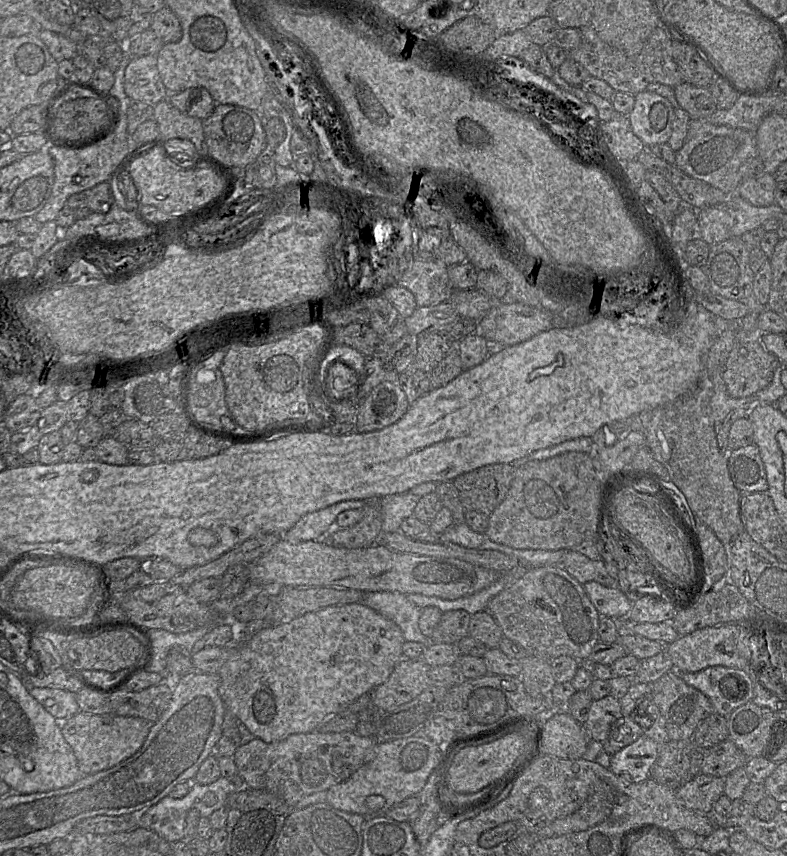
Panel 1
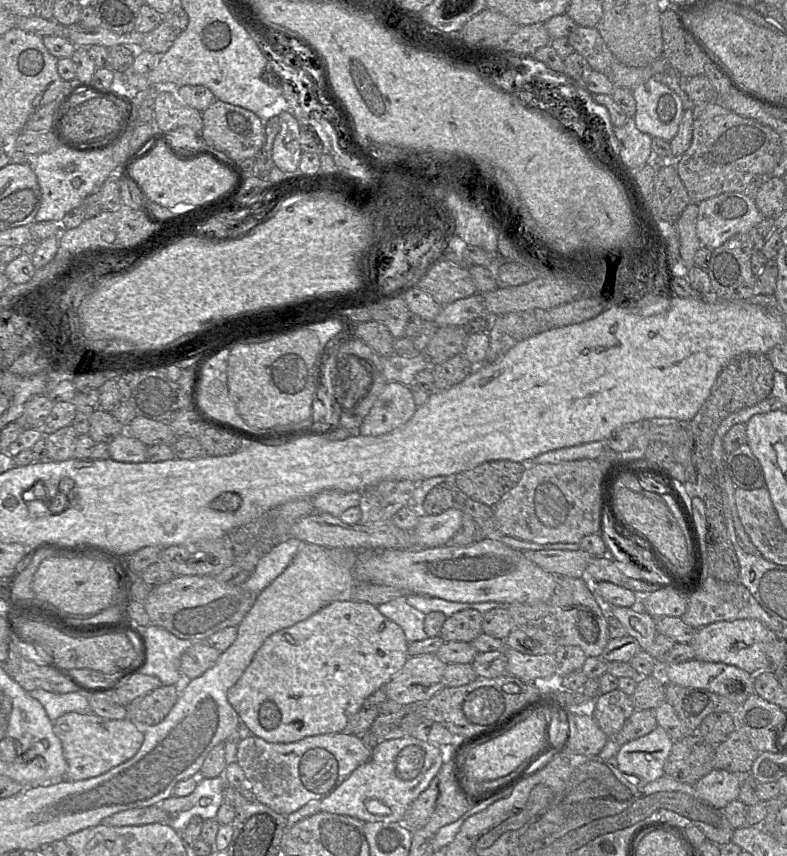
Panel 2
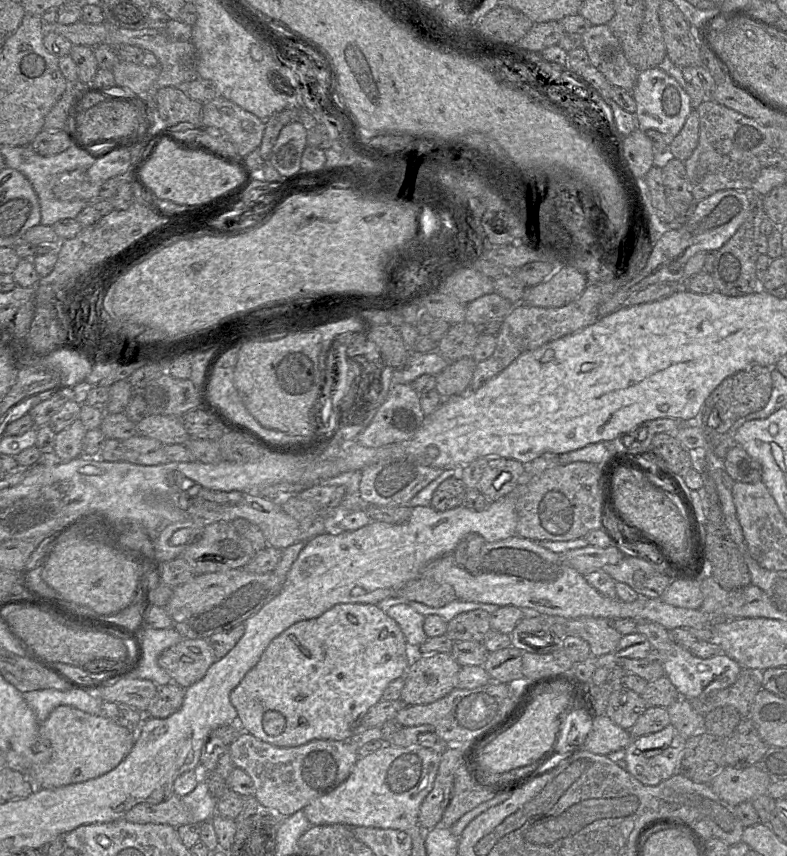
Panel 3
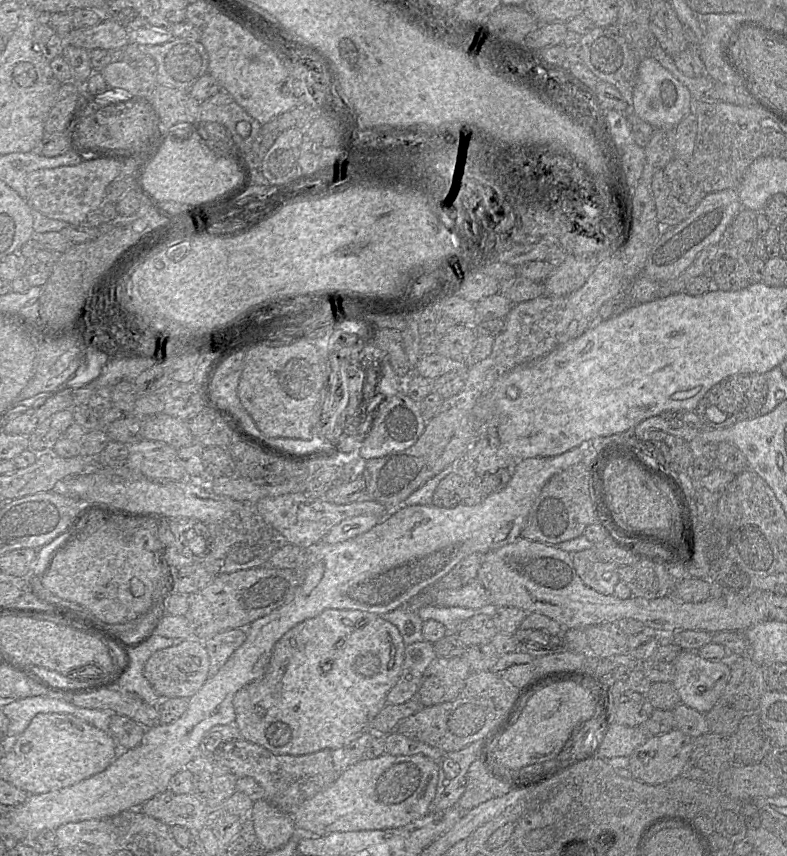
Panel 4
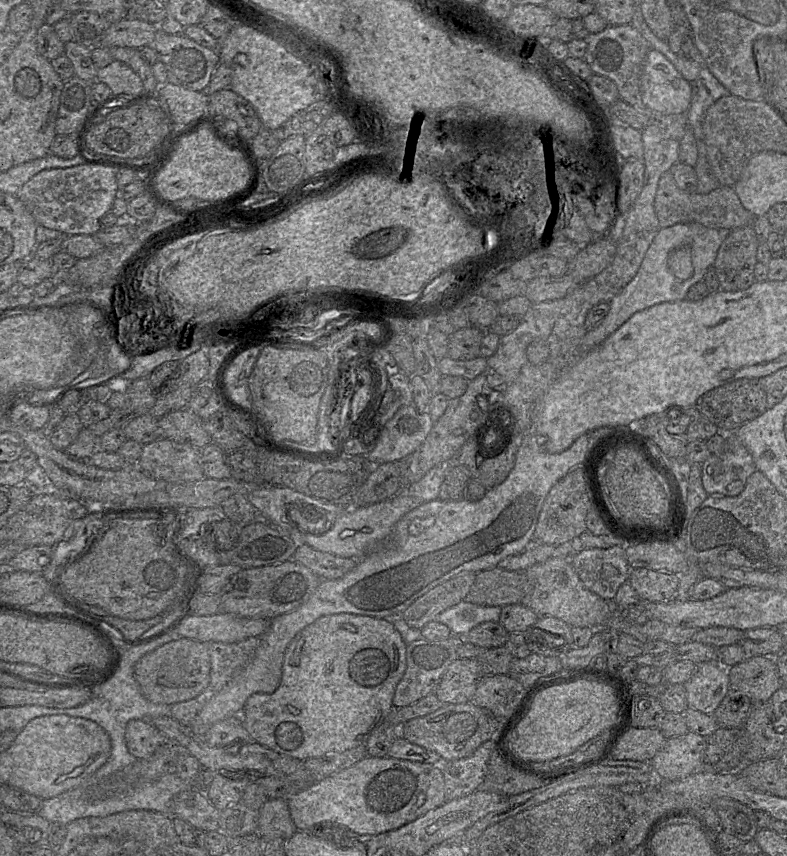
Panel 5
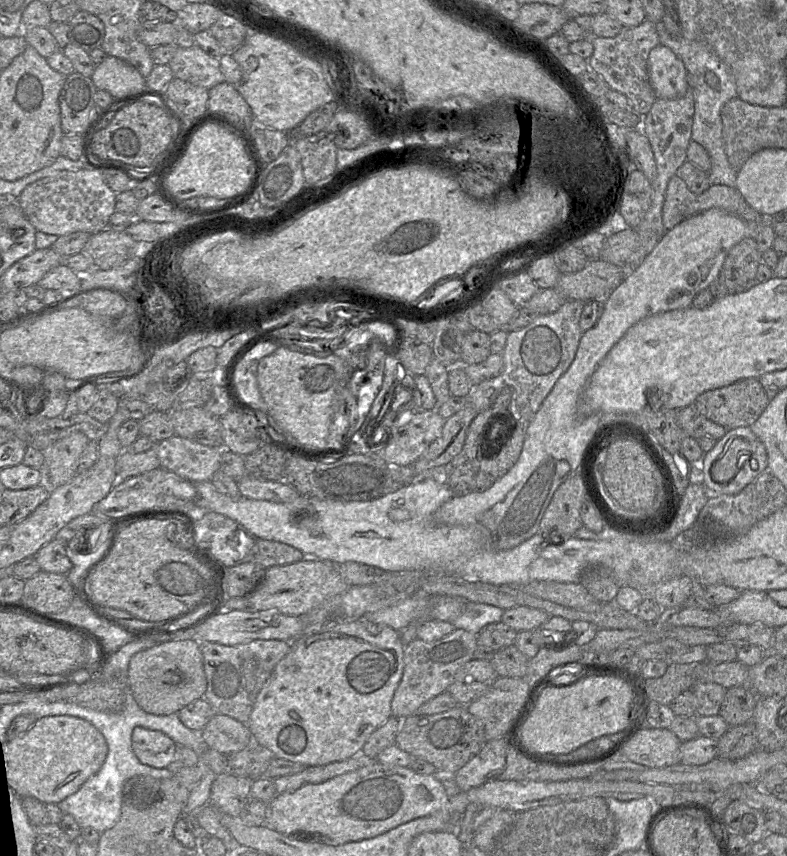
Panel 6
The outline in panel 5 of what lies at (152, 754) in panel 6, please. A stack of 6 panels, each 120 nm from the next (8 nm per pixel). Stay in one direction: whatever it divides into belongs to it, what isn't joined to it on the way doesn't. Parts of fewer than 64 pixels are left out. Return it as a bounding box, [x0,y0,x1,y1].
[125,720,166,759]

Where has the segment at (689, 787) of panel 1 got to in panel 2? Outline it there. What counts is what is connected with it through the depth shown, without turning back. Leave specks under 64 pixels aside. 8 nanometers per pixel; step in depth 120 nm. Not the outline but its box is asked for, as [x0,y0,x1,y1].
[694,769,749,809]

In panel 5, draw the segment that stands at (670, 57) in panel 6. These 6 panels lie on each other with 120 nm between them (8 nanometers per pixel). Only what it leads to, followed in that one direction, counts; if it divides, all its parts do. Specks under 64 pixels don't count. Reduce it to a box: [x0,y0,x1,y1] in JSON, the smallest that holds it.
[640,49,692,114]

